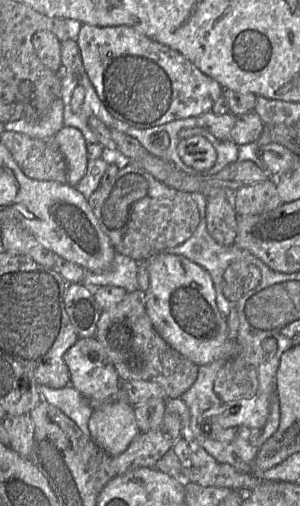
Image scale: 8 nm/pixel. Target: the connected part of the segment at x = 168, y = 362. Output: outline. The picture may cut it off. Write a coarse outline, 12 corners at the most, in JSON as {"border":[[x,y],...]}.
{"border":[[145,292],[101,310],[96,339],[121,381],[181,397],[198,367],[156,332]]}

